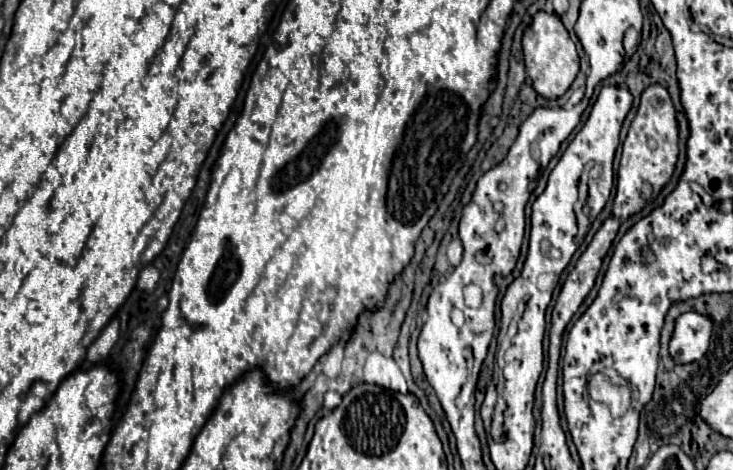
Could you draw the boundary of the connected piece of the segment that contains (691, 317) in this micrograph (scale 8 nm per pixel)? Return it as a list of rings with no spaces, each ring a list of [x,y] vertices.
[[[695,311],[683,313],[675,323],[675,335],[669,351],[677,363],[691,363],[707,353],[713,323]]]

